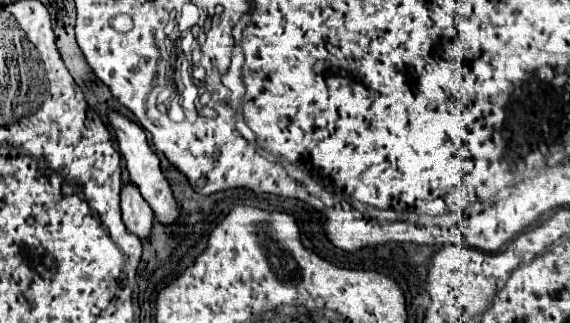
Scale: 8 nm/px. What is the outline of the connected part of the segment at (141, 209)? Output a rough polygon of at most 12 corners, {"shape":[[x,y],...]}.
{"shape":[[134,182],[122,186],[126,228],[148,238],[154,212]]}

